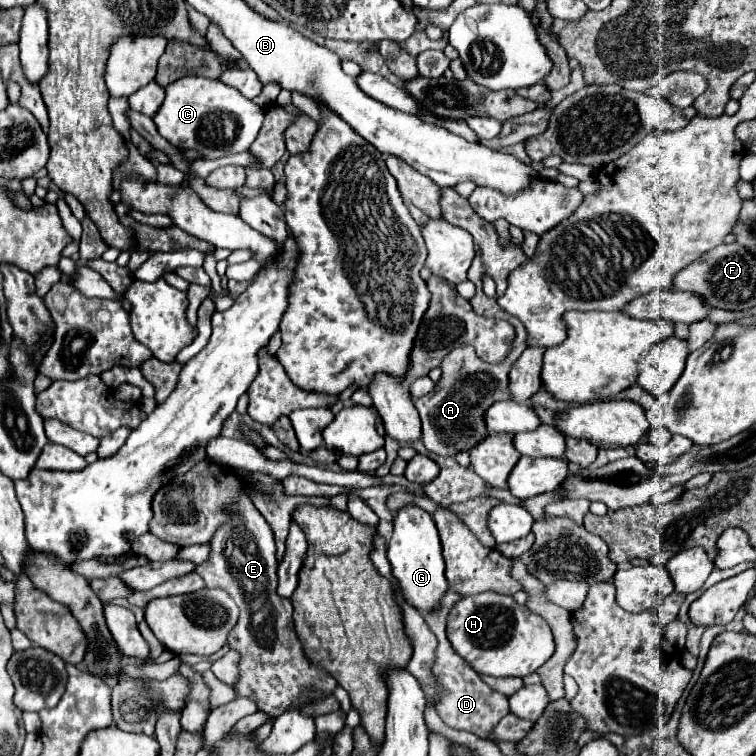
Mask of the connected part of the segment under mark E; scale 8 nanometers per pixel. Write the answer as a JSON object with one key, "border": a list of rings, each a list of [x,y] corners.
{"border":[[[243,496],[239,506],[237,506],[237,518],[233,518],[233,522],[229,526],[223,526],[217,530],[217,534],[211,540],[211,558],[207,562],[203,562],[201,566],[197,566],[197,574],[205,580],[207,588],[221,588],[225,590],[239,606],[241,614],[237,620],[237,626],[233,626],[233,630],[229,632],[227,644],[229,648],[235,648],[241,654],[241,662],[239,662],[239,678],[233,684],[233,690],[237,692],[237,696],[245,696],[257,702],[257,708],[273,718],[277,718],[291,702],[293,698],[299,694],[299,690],[303,686],[315,686],[319,690],[323,690],[327,696],[331,696],[333,688],[337,686],[335,678],[331,674],[327,674],[327,670],[323,670],[321,666],[313,664],[307,654],[305,648],[301,644],[301,640],[295,636],[295,628],[293,628],[293,606],[289,598],[281,598],[277,594],[277,560],[275,560],[275,542],[273,542],[273,532],[267,524],[267,520],[263,518],[263,514],[253,506],[253,502]]]}

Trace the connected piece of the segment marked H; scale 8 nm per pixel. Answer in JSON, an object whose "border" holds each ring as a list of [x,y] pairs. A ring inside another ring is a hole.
{"border":[[[497,592],[461,598],[447,616],[447,638],[465,662],[485,676],[527,676],[545,664],[555,650],[549,624],[511,596]]]}

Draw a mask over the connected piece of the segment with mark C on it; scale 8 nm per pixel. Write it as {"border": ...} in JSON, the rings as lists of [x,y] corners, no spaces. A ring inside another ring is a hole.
{"border":[[[189,76],[165,86],[165,100],[153,116],[153,122],[159,134],[173,146],[195,150],[201,154],[201,158],[215,160],[249,150],[259,134],[263,108],[221,80]]]}

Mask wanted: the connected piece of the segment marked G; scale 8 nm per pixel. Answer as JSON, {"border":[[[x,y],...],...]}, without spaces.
{"border":[[[415,504],[403,506],[393,520],[393,534],[387,542],[387,558],[393,568],[393,576],[399,582],[399,590],[405,600],[421,612],[429,612],[437,608],[439,598],[447,590],[445,580],[445,564],[441,556],[441,542],[431,514]]]}

